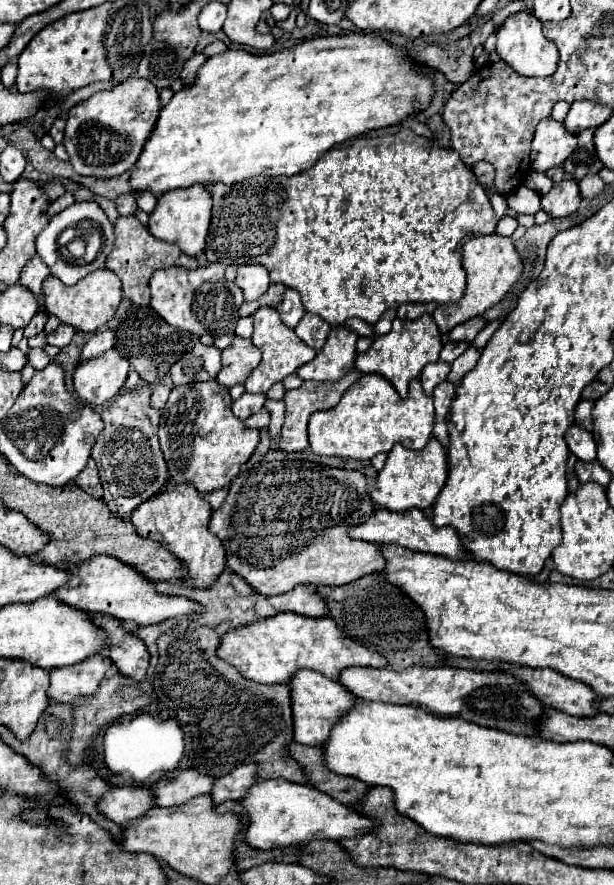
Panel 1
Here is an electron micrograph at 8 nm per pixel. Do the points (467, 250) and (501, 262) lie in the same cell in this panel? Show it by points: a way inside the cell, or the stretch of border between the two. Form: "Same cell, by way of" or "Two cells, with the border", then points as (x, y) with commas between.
Same cell, by way of (480, 260)

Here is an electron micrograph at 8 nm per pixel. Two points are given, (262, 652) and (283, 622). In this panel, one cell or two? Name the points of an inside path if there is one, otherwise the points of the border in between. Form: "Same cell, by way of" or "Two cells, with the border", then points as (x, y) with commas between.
Same cell, by way of (285, 633)

